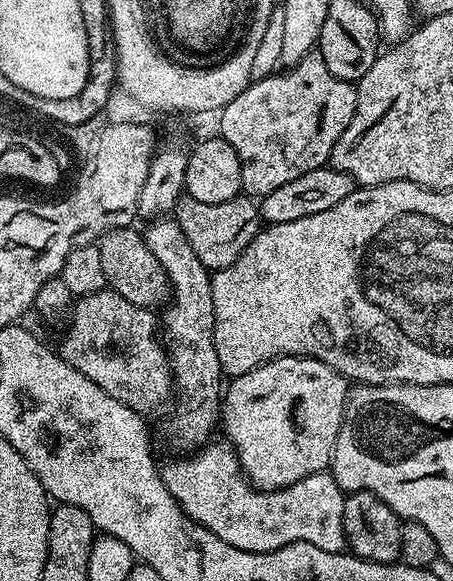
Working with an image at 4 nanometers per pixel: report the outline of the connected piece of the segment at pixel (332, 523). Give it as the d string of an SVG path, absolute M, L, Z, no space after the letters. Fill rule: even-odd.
M207 443L193 454L183 455L182 460L170 460L161 465L162 481L168 486L168 494L176 498L182 513L192 518L200 526L212 530L216 538L228 542L228 546L236 546L236 550L249 552L271 552L280 550L280 546L288 546L292 542L312 542L312 546L320 546L320 550L340 552L347 547L344 534L344 502L347 493L335 482L329 471L317 472L308 478L300 478L287 488L271 488L263 490L254 487L246 479L238 458L229 443Z

